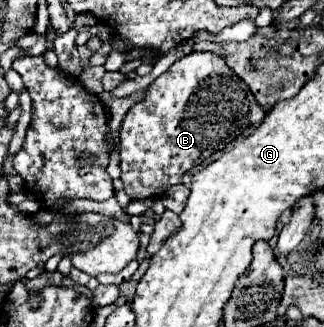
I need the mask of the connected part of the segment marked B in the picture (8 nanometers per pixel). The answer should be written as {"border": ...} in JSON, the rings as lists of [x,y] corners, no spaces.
{"border":[[[192,52],[192,54],[184,56],[184,58],[180,58],[180,60],[174,62],[162,76],[158,76],[158,78],[152,82],[152,86],[150,86],[148,92],[146,92],[146,98],[140,100],[138,104],[134,104],[134,106],[128,110],[126,118],[122,120],[122,128],[120,128],[120,168],[122,168],[124,192],[130,196],[130,200],[144,200],[144,198],[150,198],[150,196],[162,196],[162,194],[166,194],[170,186],[180,184],[182,174],[186,174],[186,172],[192,168],[192,164],[204,162],[208,156],[212,156],[214,152],[222,150],[222,148],[224,148],[226,144],[230,144],[234,138],[242,136],[248,128],[258,126],[264,118],[266,118],[264,108],[256,102],[252,90],[244,84],[244,80],[240,80],[240,78],[226,66],[224,58],[220,58],[218,54],[212,54],[212,52]]]}

